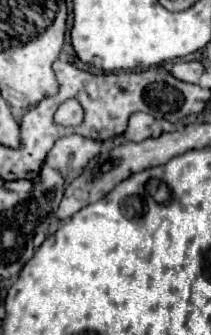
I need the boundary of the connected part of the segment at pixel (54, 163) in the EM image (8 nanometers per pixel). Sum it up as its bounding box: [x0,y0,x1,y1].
[46,135,102,175]

